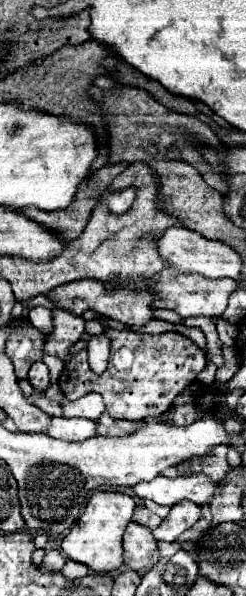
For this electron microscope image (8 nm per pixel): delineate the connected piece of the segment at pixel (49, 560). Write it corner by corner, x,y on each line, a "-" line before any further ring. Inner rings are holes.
48,550
46,556
44,556
44,562
42,562
42,568
48,568
48,570
62,570
66,558
62,556
62,552
58,550

